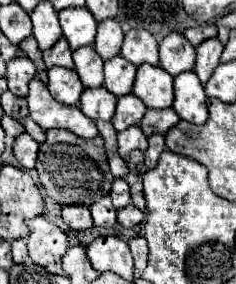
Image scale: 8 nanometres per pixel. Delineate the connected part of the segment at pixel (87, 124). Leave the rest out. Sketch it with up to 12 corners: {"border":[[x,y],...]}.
{"border":[[34,77],[26,97],[30,117],[46,129],[70,129],[78,137],[98,135],[78,107],[50,97]]}

